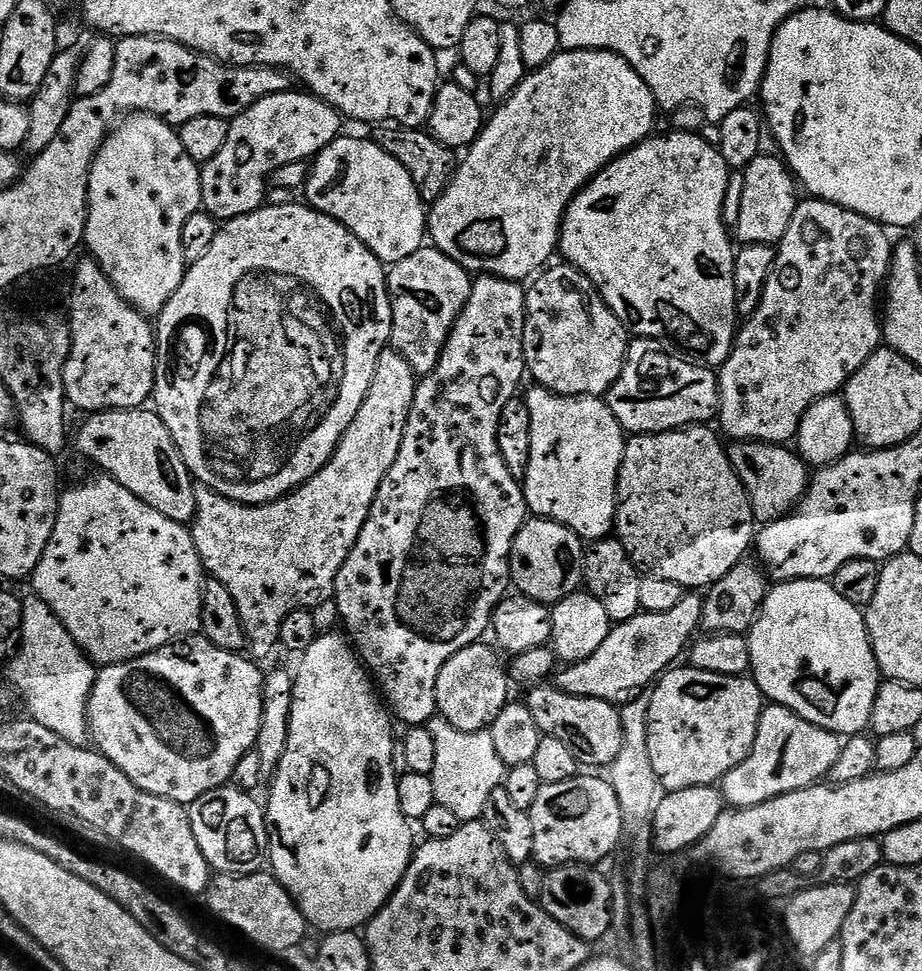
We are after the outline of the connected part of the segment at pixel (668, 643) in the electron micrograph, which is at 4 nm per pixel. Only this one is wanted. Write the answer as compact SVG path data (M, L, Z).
M685 594L682 602L678 602L674 610L666 610L666 614L645 612L615 625L606 642L602 642L602 646L598 646L590 658L561 667L555 673L554 686L562 690L562 694L598 698L617 706L625 705L669 671L683 652L685 655L697 635L695 632L700 628L703 601L703 595Z

